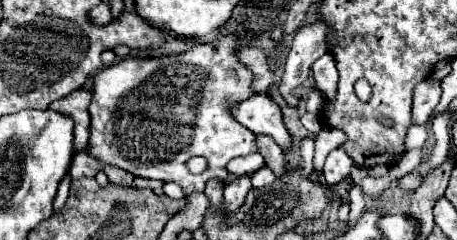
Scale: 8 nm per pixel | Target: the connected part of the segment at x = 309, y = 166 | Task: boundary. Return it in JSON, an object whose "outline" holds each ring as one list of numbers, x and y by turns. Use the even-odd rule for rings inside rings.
{"outline":[[308,137,301,141,299,145,301,155,305,156,305,168,300,169,299,171,300,175,302,176,308,176,314,170,313,168,314,149,315,149,314,139,311,137]]}

